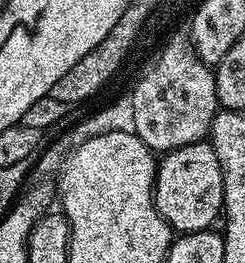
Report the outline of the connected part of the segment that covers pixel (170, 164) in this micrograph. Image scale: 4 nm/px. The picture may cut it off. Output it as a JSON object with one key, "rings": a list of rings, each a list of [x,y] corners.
{"rings":[[[200,142],[166,153],[155,170],[155,205],[176,233],[206,232],[223,212],[223,171],[214,146]]]}

